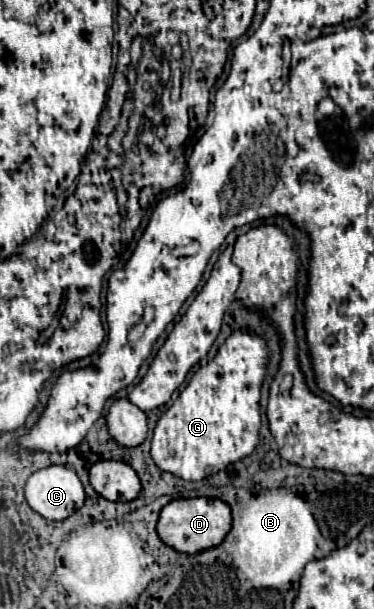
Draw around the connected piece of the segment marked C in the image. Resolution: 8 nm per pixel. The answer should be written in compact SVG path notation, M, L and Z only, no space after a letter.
M47 466L29 476L25 498L43 518L65 520L85 504L85 490L73 468Z

